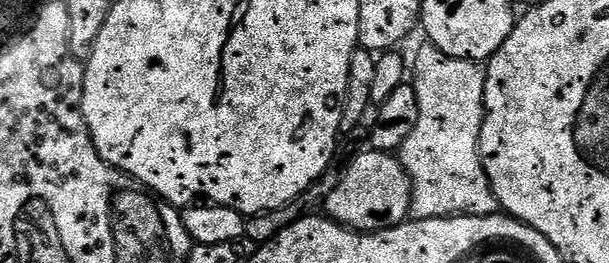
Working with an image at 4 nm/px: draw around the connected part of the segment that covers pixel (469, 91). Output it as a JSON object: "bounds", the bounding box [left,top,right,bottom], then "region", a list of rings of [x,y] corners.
{"bounds":[398,43,497,220],"region":[[[431,43],[416,53],[416,70],[411,70],[410,84],[418,95],[418,123],[402,143],[398,156],[402,167],[412,180],[412,211],[415,220],[439,217],[485,217],[497,212],[496,196],[488,182],[480,158],[480,132],[484,122],[484,74],[477,62],[446,55]]]}

